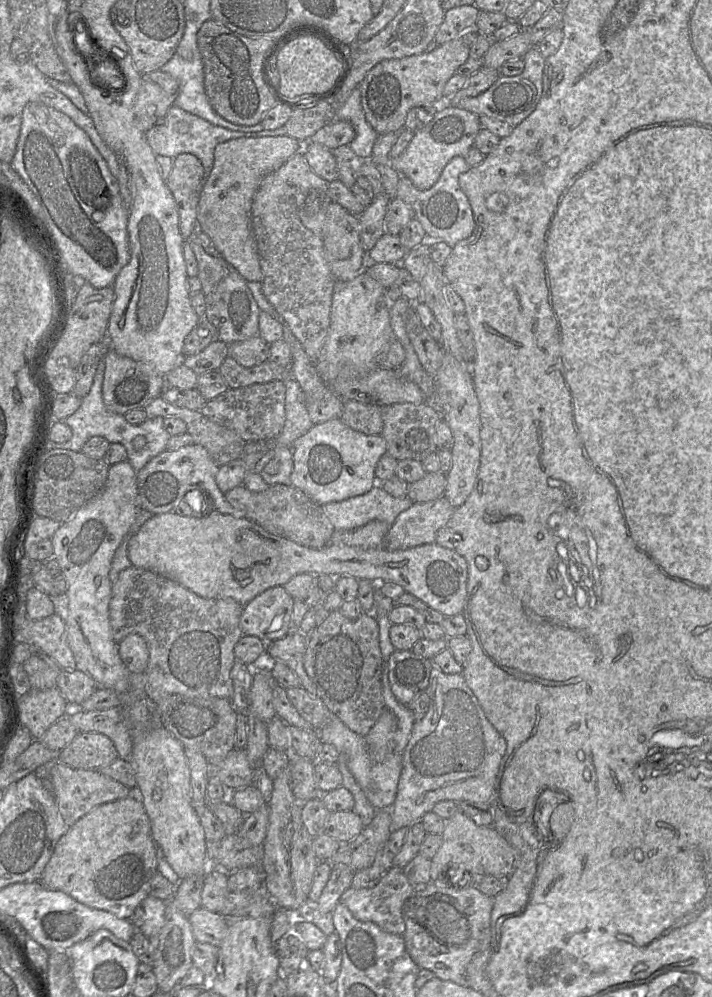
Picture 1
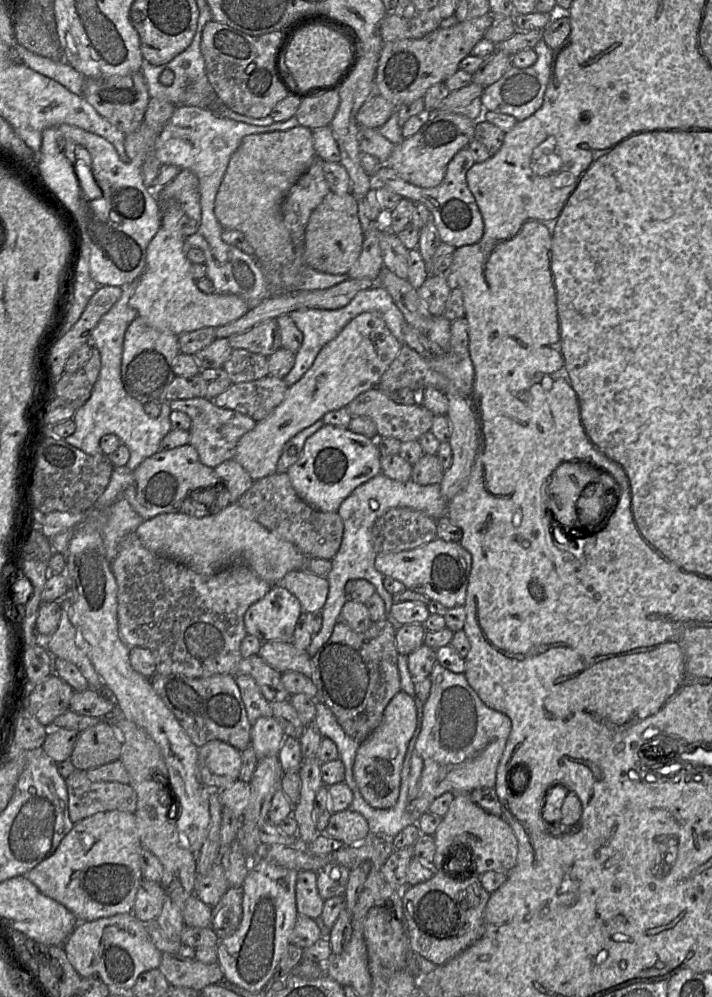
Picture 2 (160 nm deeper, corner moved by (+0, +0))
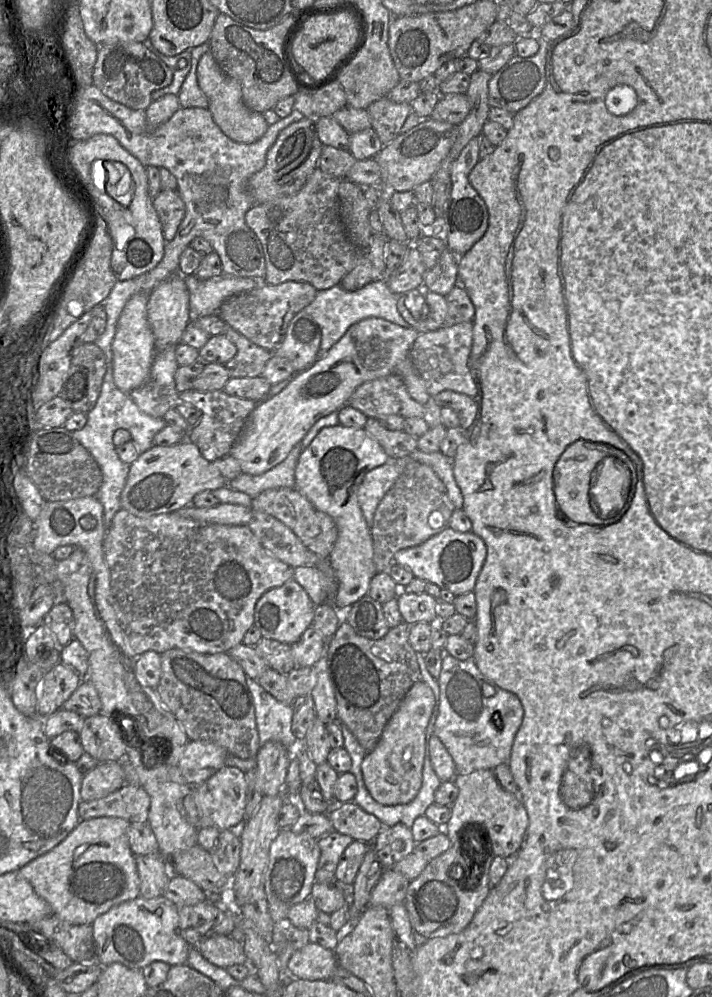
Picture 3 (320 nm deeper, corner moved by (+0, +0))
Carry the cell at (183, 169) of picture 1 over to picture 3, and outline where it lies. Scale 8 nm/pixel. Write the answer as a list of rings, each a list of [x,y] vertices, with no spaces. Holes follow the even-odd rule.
[[[161,190],[153,198],[165,242],[171,241],[185,216],[185,204],[177,190]]]

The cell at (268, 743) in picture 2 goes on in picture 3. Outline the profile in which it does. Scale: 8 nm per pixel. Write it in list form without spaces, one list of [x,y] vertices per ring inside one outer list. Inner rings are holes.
[[[269,741],[256,754],[258,786],[263,795],[275,796],[284,792],[290,753],[279,742]]]

